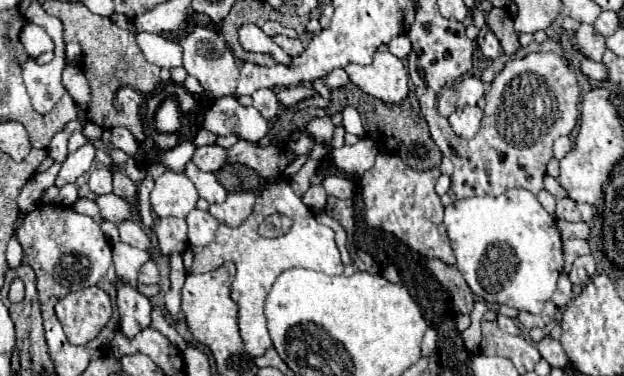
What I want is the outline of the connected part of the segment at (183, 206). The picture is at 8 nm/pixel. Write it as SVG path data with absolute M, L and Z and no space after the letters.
M166 171L156 179L156 185L150 193L152 209L158 217L186 217L196 209L198 193L194 183L176 171Z

